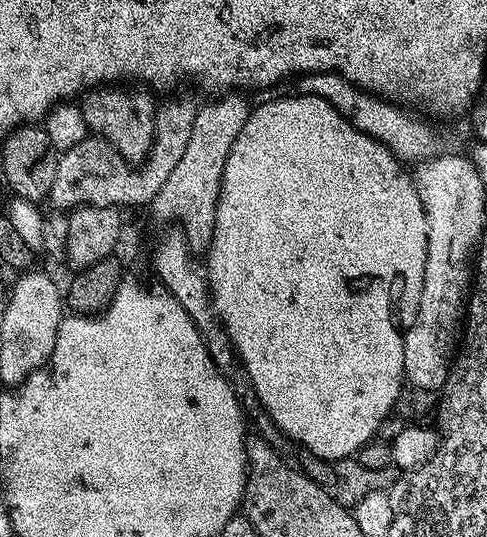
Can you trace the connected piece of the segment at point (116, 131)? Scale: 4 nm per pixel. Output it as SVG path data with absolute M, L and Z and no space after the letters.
M102 85L80 96L79 106L83 121L94 136L107 140L129 163L141 165L149 158L153 134L157 131L155 103L137 91L128 91L125 85Z

